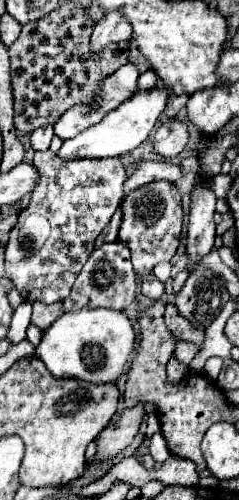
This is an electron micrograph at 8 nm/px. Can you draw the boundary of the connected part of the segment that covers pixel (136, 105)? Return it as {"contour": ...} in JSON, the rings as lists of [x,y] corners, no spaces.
{"contour":[[[158,86],[152,90],[134,92],[134,96],[130,100],[126,100],[126,104],[120,104],[114,112],[108,112],[96,126],[80,132],[78,136],[74,136],[70,140],[64,140],[58,156],[62,156],[64,160],[74,160],[74,158],[86,158],[86,156],[112,158],[112,156],[128,154],[130,150],[138,148],[148,138],[156,120],[160,118],[160,114],[166,108],[168,96],[170,96],[170,90],[158,88]]]}

